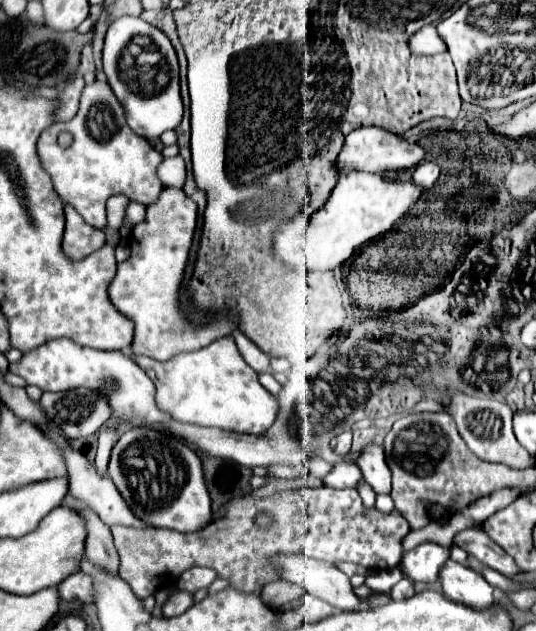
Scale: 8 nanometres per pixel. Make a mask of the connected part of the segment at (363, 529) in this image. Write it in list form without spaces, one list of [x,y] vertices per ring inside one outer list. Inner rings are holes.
[[[329,486],[287,490],[265,498],[233,498],[225,504],[225,512],[219,518],[193,534],[161,528],[131,530],[131,526],[111,526],[121,558],[119,576],[133,588],[139,600],[151,596],[161,586],[161,580],[181,576],[193,566],[213,568],[217,578],[227,580],[231,588],[245,594],[259,594],[265,584],[281,580],[269,562],[279,554],[305,554],[331,564],[353,562],[365,568],[391,570],[401,560],[401,538],[407,532],[409,524],[397,510],[383,514],[375,508],[365,508],[357,490],[335,490]],[[259,514],[269,514],[271,524],[259,528],[255,524]]]

